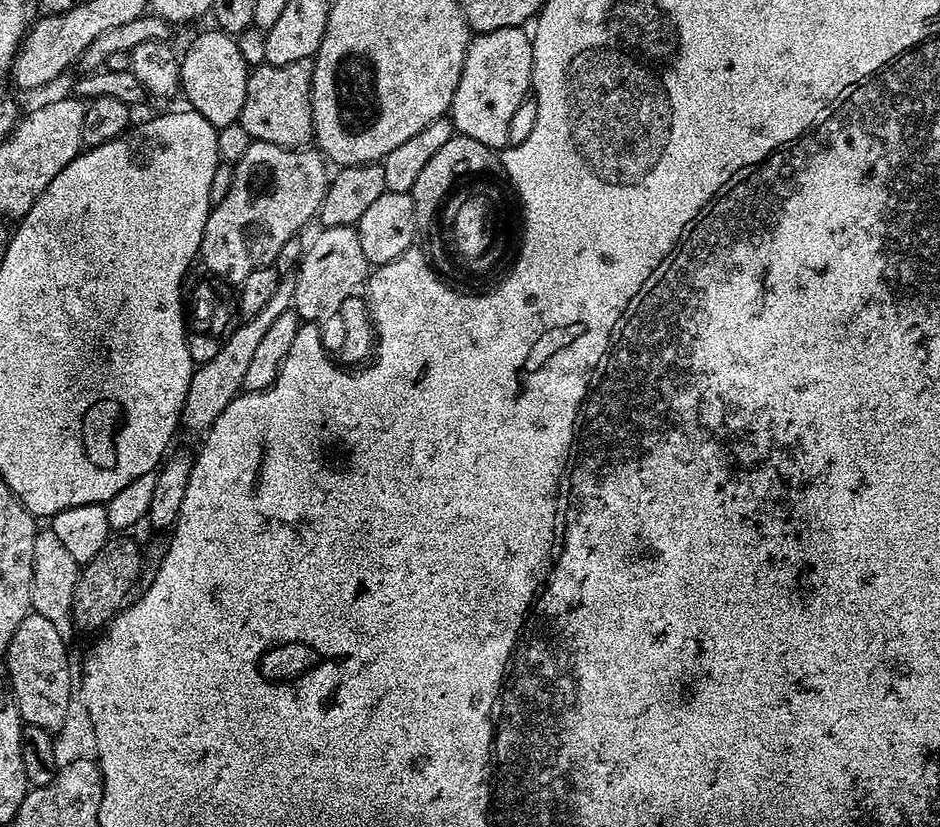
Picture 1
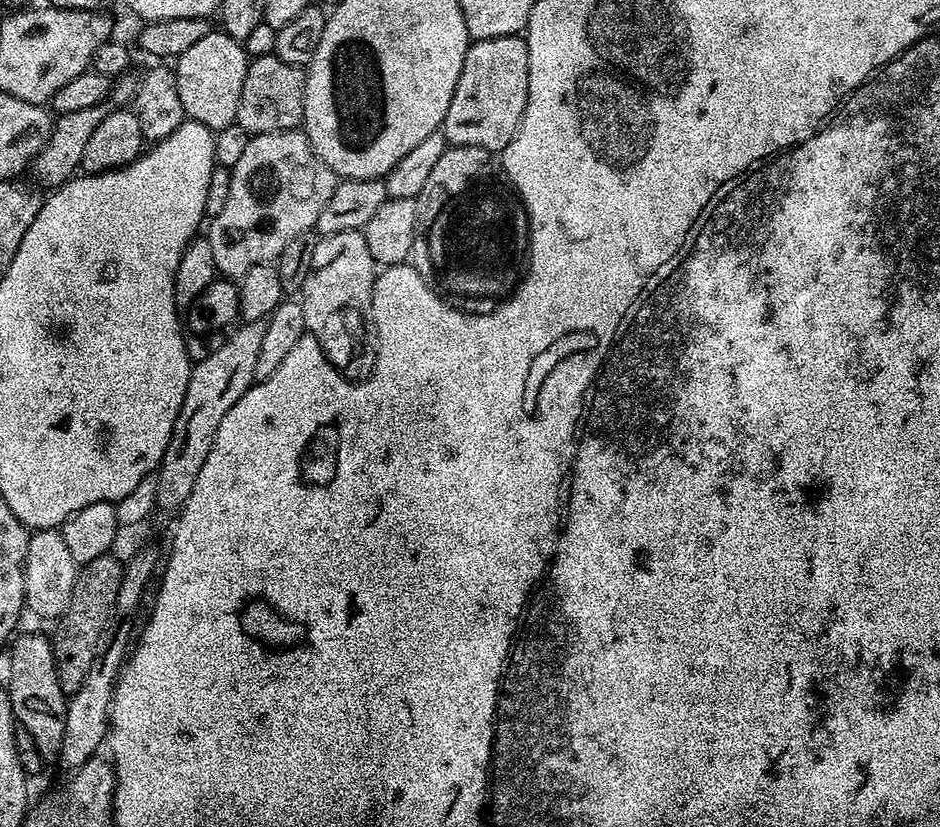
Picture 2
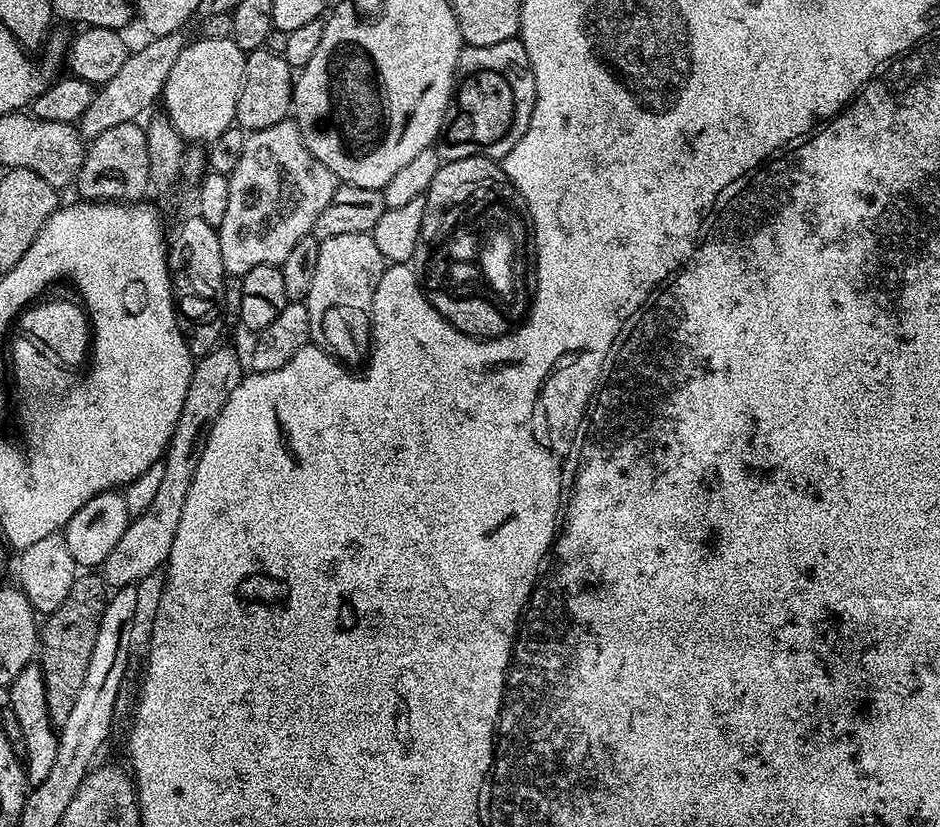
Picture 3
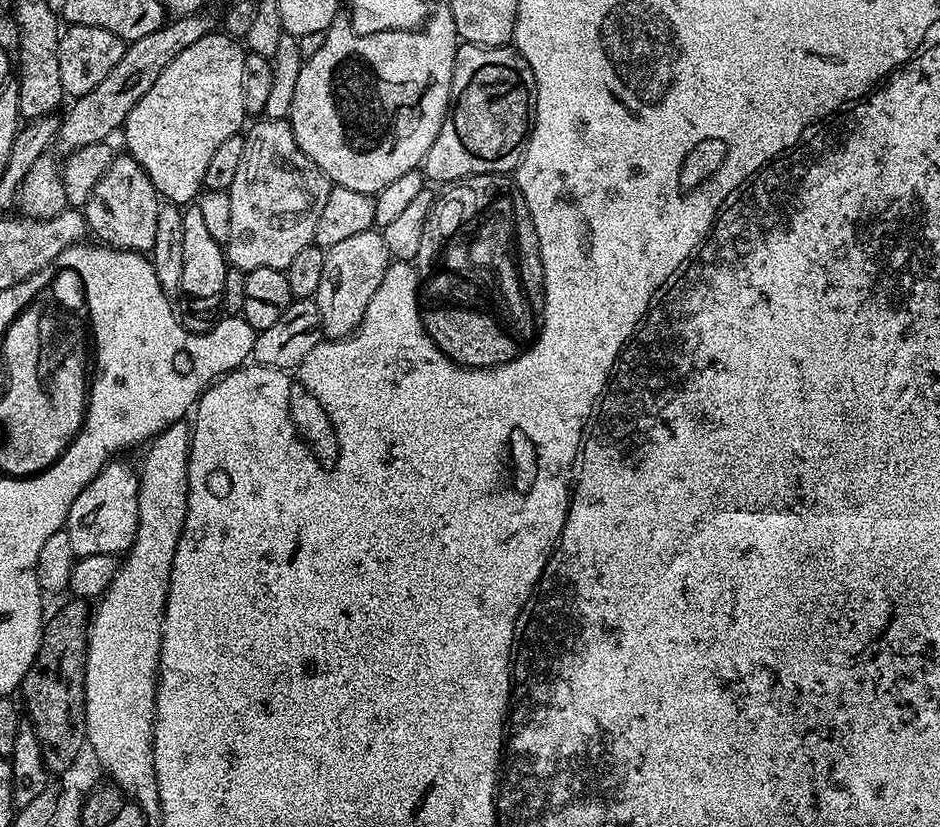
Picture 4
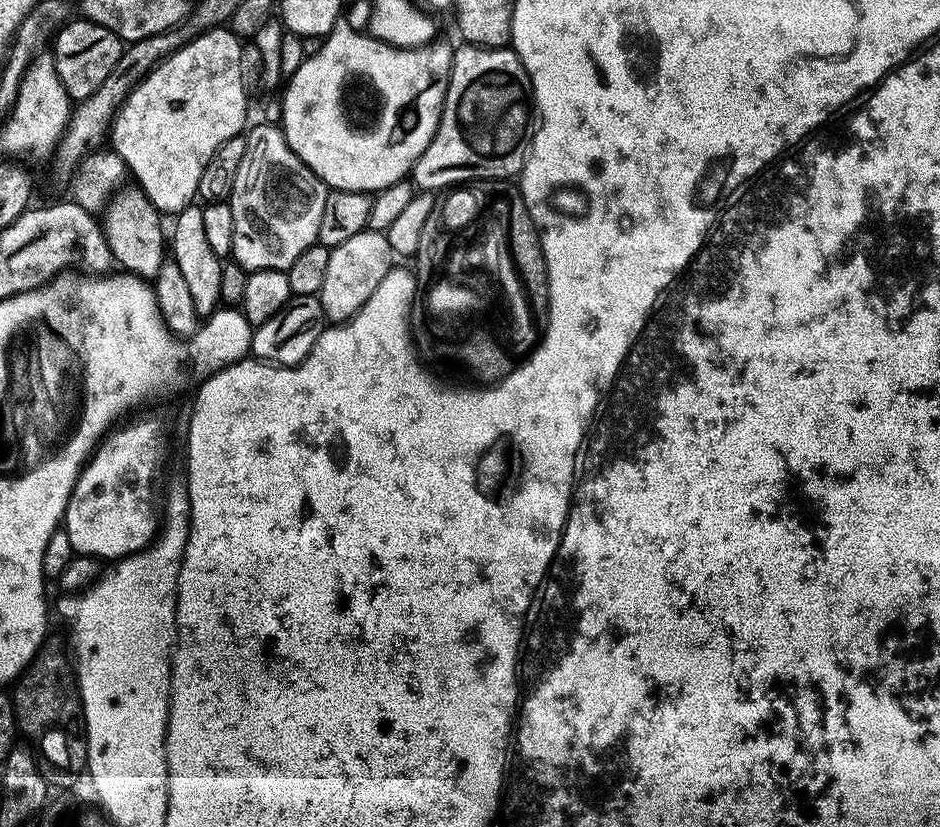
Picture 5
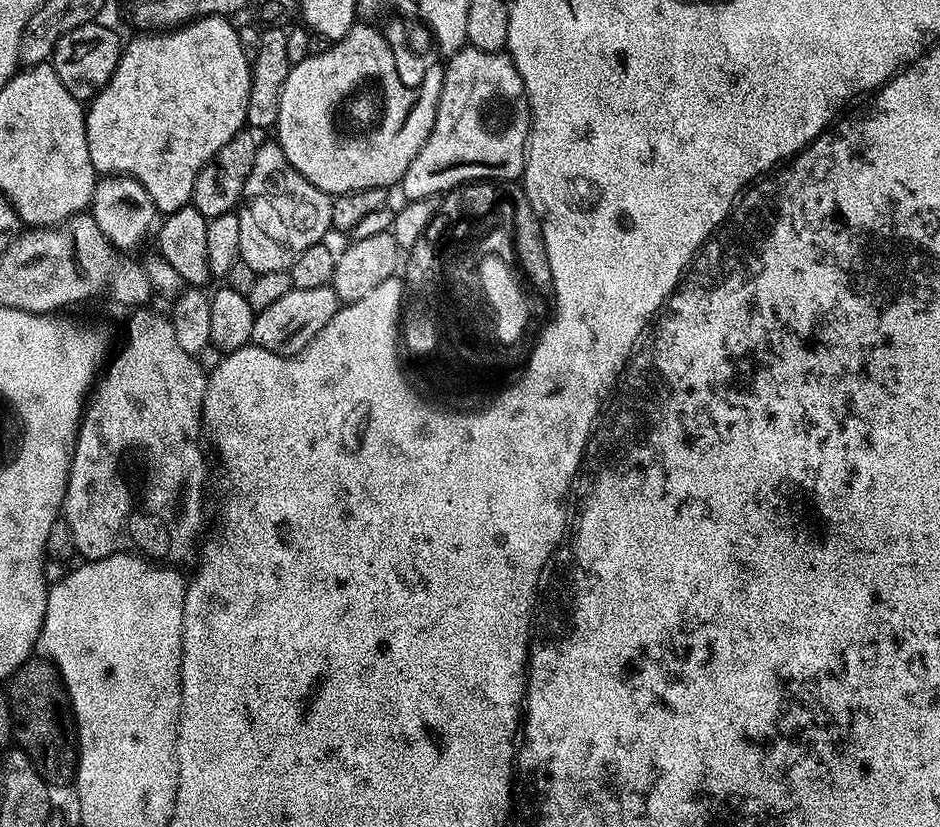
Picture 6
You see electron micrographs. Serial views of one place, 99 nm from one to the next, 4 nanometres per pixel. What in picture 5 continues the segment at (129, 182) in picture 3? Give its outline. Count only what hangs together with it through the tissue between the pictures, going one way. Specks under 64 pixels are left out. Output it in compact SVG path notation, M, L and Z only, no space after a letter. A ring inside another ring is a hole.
M127 192L103 215L104 237L108 240L113 261L119 267L121 264L125 273L138 276L145 282L152 282L166 263L166 224L160 221L163 220L162 213L144 197L143 192Z

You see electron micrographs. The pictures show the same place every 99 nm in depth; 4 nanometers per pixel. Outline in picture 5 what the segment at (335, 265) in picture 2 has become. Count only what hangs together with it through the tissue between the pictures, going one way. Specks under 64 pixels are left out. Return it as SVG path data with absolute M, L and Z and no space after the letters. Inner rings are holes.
M365 230L333 248L319 295L325 317L332 322L349 320L366 302L366 298L370 298L370 294L378 290L382 278L390 274L393 266L394 253L387 235L383 232Z

